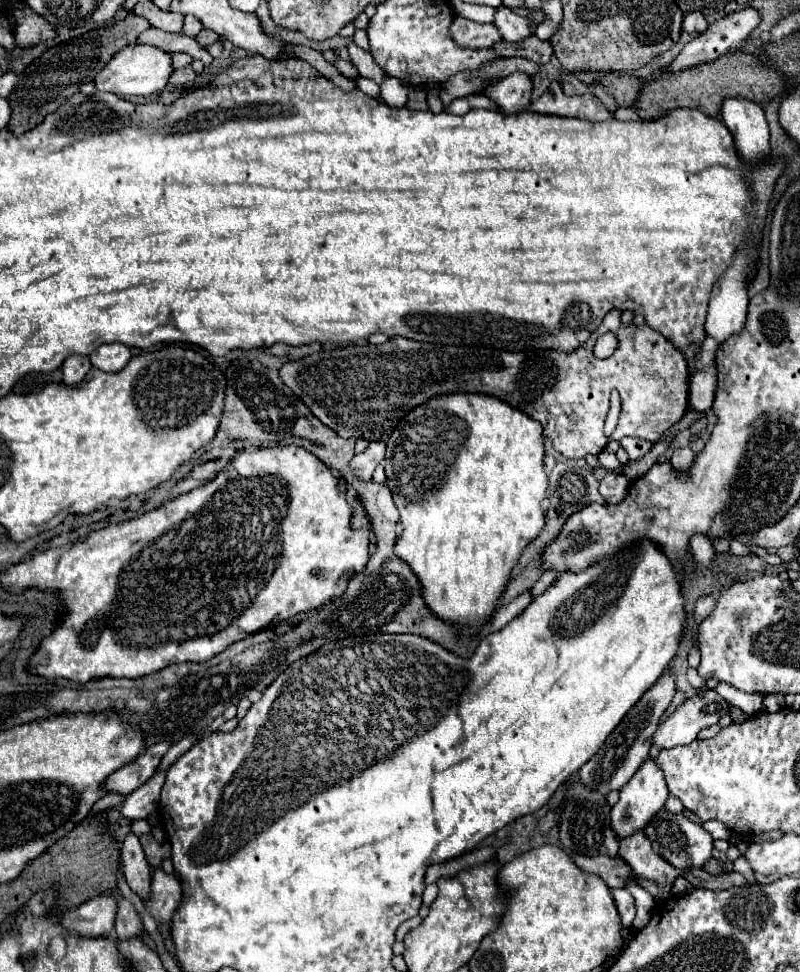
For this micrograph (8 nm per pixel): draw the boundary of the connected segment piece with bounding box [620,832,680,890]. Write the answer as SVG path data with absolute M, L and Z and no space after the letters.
M636 832L630 838L622 840L620 856L630 864L638 880L656 882L656 886L660 886L662 890L670 890L674 886L674 880L680 876L680 872L676 872L668 862L654 854L644 832Z

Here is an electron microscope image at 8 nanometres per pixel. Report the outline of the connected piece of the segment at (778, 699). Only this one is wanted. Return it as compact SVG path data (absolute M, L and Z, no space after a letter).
M766 694L764 696L764 710L766 712L778 712L784 708L784 696L782 694Z

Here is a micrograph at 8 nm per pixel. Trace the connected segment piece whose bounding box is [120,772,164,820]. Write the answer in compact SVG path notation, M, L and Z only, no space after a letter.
M164 772L152 776L144 786L140 786L138 790L134 790L132 794L128 794L124 798L124 806L120 808L120 814L126 820L140 820L140 818L148 818L160 798L160 790L164 784Z

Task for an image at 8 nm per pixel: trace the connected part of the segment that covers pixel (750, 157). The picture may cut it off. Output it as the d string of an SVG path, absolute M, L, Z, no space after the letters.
M726 98L720 110L722 122L734 136L738 154L746 162L760 162L770 154L770 132L762 108L746 98Z

